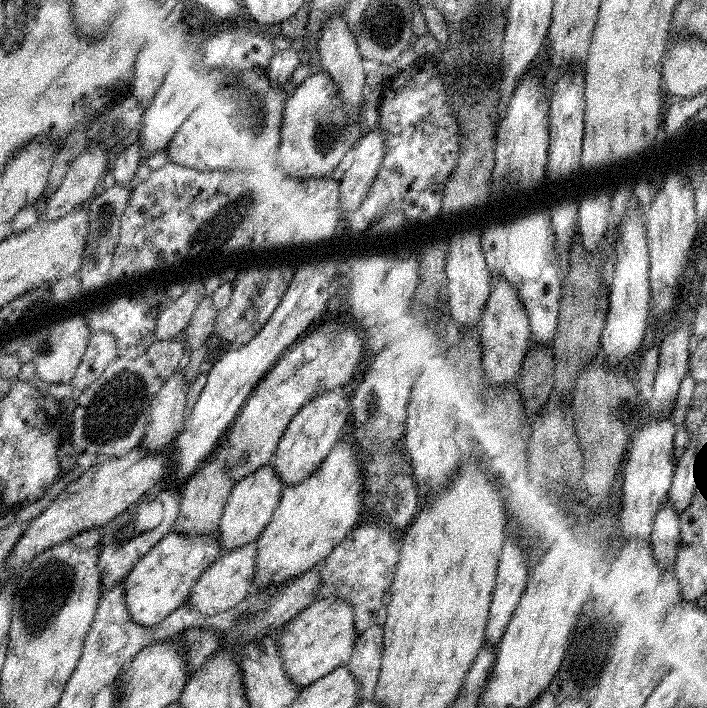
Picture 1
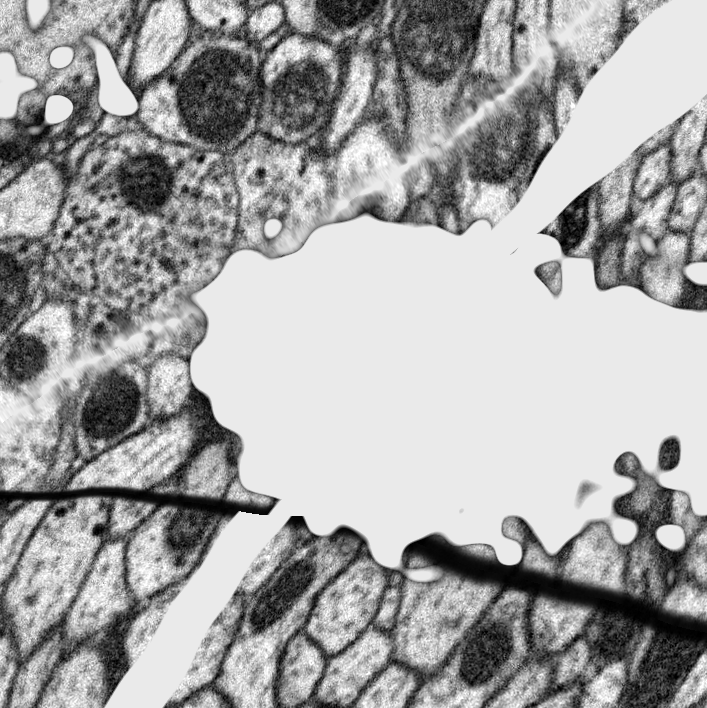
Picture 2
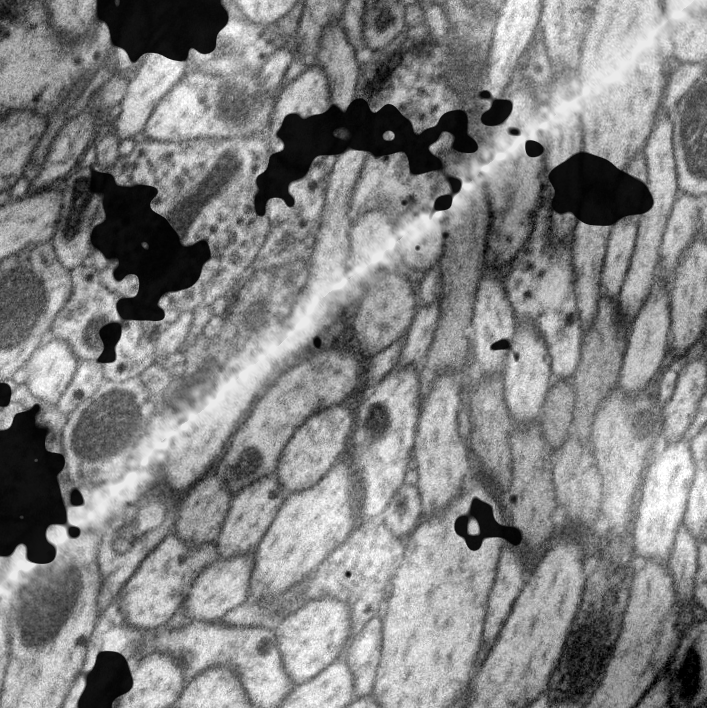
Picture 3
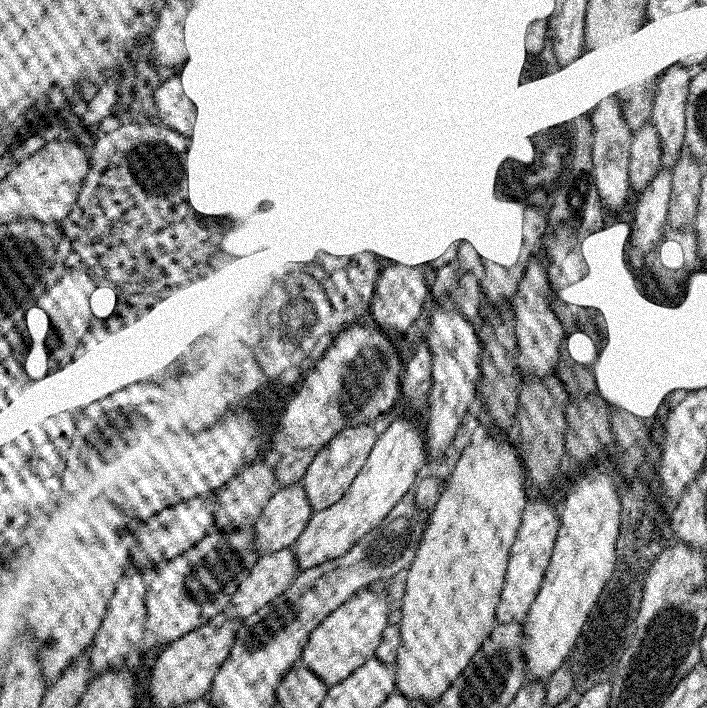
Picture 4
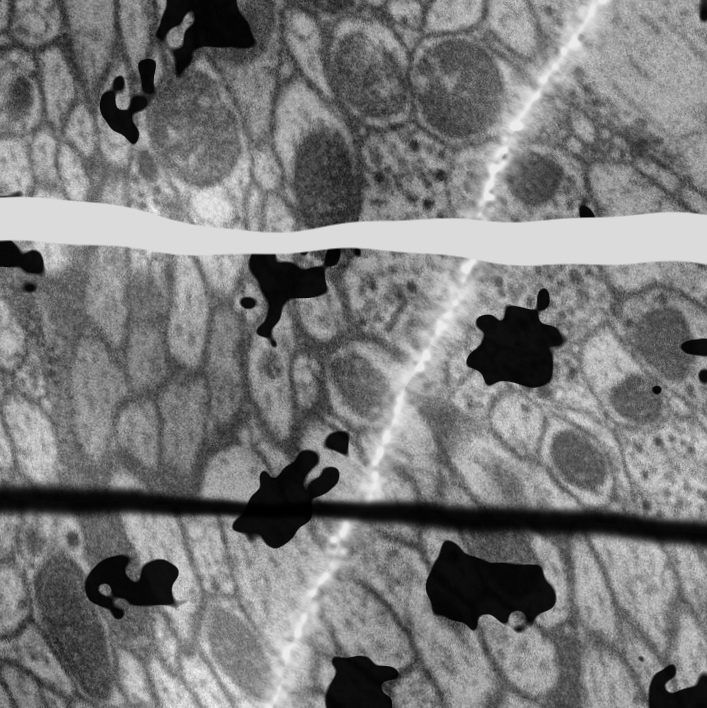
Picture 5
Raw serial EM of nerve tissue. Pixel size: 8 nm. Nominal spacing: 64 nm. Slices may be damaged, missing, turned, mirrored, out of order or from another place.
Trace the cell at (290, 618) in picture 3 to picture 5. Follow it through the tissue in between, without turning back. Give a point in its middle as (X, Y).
(366, 633)

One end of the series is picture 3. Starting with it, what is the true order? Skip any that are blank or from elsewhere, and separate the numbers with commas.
3, 1, 2, 4, 5

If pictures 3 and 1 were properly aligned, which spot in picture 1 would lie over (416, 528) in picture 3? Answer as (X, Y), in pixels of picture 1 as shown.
(414, 531)

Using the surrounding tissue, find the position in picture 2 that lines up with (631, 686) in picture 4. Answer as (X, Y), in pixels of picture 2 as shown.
(653, 656)

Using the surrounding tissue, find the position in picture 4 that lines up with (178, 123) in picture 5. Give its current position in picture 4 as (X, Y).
(548, 144)

